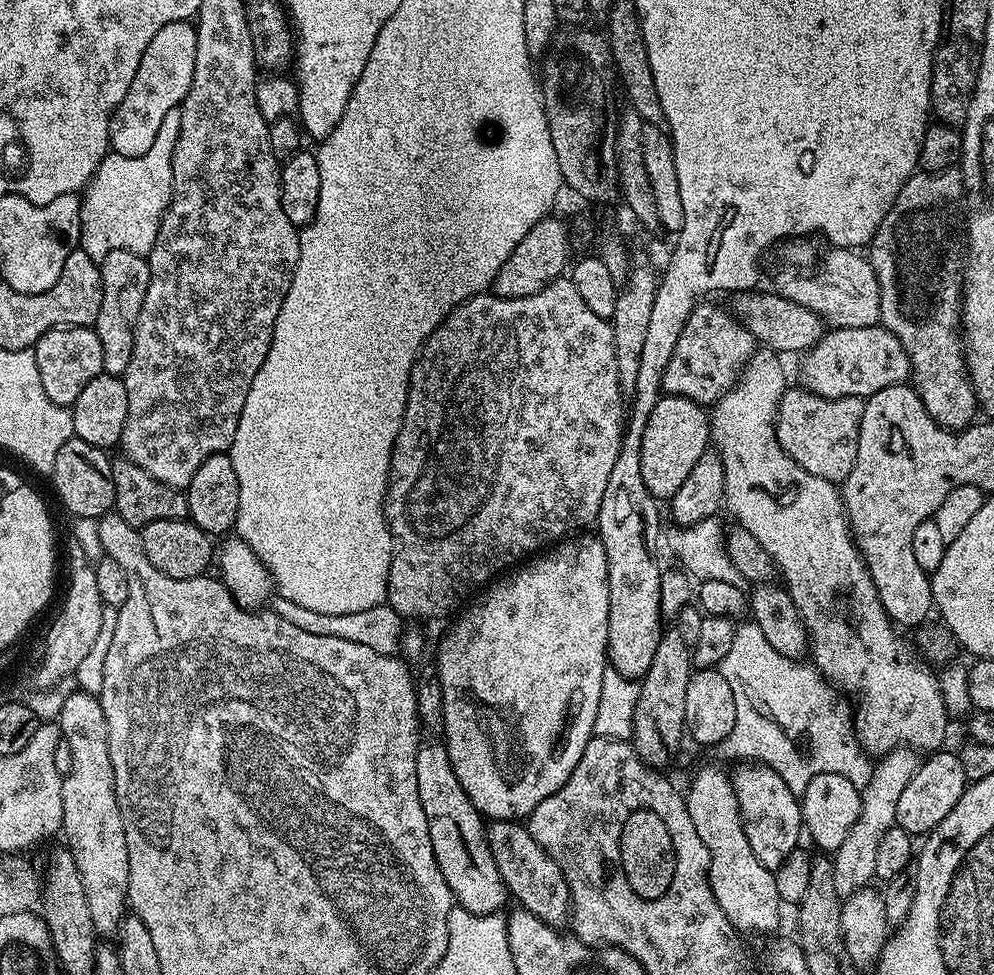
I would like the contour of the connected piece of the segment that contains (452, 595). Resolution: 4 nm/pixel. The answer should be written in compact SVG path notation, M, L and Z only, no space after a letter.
M571 279L556 280L538 294L530 294L526 298L502 298L495 294L481 294L453 308L448 317L428 336L419 356L416 357L416 365L412 367L408 383L402 426L398 430L398 438L394 442L390 458L384 516L388 520L393 545L386 603L402 618L408 619L409 616L412 622L436 620L439 616L451 617L469 599L467 596L475 588L483 589L497 574L587 529L584 528L587 524L595 525L596 515L602 506L602 494L606 491L606 482L610 478L610 470L618 458L625 423L626 396L621 392L618 382L614 330L609 321L598 318L598 314L594 314L594 310L590 310L590 306L582 302Z

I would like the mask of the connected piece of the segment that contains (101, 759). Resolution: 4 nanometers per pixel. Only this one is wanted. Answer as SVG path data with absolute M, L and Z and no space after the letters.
M72 692L60 704L60 717L58 717L60 725L60 734L63 743L68 748L68 768L63 773L64 785L62 786L62 810L64 811L64 827L62 829L63 843L69 852L72 853L74 862L78 866L78 874L82 874L82 887L86 890L86 903L90 905L90 918L94 918L94 926L96 927L96 935L100 938L112 938L119 933L120 923L126 915L126 901L128 899L128 883L130 882L130 854L126 850L126 826L122 822L122 810L118 806L118 798L116 797L116 787L114 786L114 770L110 762L110 738L106 730L106 714L102 714L102 706L100 705L99 695L88 692Z

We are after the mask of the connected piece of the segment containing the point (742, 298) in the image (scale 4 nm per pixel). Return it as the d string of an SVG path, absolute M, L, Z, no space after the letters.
M753 290L741 292L735 297L734 315L746 330L756 339L757 345L777 354L797 352L803 354L814 347L823 338L826 331L824 319L814 310L806 310L806 306L798 306L798 302L790 302L790 298L782 298L775 290L760 292Z

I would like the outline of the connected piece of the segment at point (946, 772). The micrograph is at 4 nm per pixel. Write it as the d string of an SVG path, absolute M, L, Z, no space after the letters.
M937 750L919 765L917 772L899 796L896 827L906 830L913 838L927 837L958 806L958 798L966 791L970 781L962 770L962 758L955 751Z

